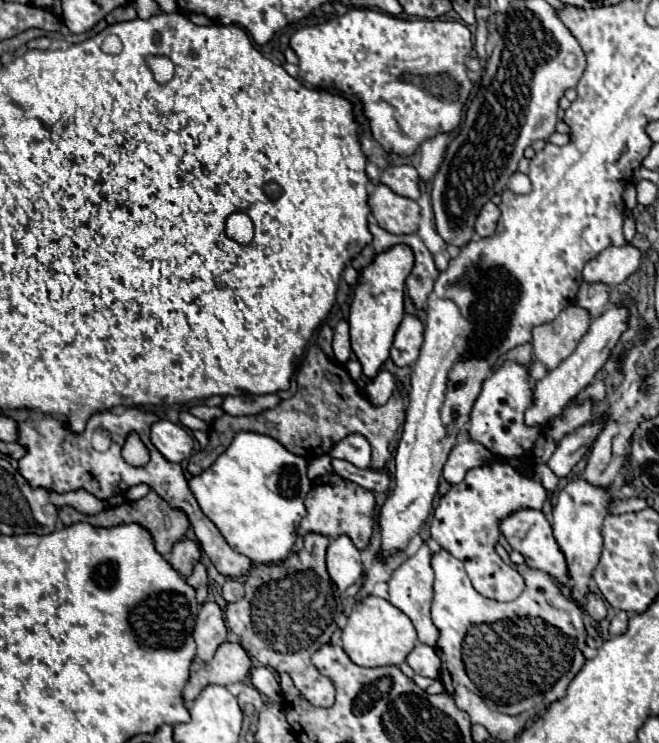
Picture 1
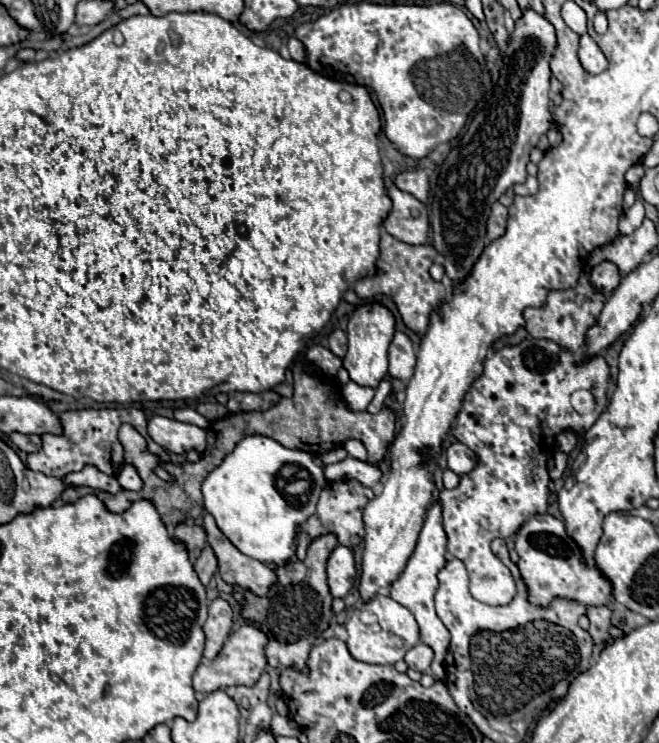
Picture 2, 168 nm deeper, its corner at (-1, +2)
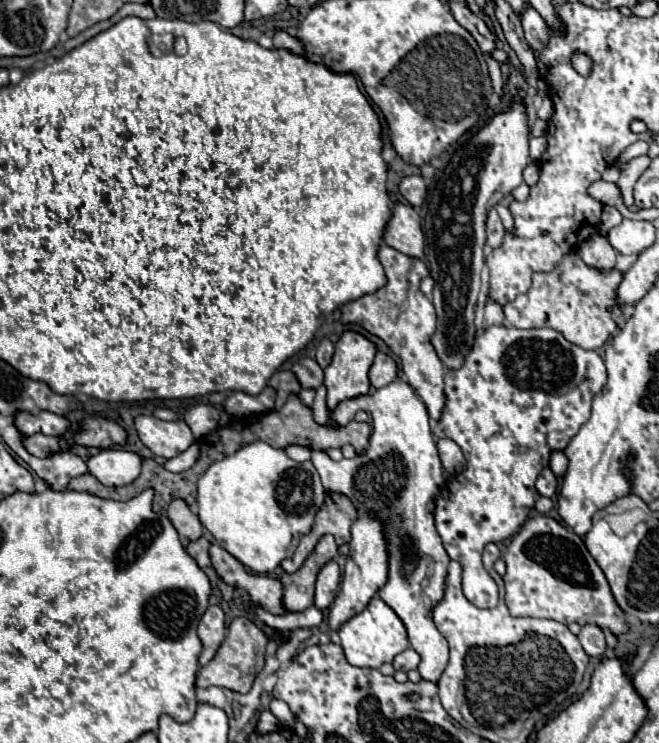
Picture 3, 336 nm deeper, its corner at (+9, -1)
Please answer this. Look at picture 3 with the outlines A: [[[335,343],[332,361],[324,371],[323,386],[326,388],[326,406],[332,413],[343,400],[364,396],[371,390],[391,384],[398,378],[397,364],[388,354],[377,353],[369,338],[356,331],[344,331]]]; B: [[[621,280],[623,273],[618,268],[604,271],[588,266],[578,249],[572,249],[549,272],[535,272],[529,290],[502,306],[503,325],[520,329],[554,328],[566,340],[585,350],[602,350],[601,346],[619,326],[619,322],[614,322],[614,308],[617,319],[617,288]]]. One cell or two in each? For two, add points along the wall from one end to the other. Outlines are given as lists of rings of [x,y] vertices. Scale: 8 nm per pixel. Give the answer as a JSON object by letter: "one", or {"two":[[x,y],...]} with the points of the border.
{"A":{"two":[[377,353],[367,372],[369,385],[372,389]]},"B":"one"}

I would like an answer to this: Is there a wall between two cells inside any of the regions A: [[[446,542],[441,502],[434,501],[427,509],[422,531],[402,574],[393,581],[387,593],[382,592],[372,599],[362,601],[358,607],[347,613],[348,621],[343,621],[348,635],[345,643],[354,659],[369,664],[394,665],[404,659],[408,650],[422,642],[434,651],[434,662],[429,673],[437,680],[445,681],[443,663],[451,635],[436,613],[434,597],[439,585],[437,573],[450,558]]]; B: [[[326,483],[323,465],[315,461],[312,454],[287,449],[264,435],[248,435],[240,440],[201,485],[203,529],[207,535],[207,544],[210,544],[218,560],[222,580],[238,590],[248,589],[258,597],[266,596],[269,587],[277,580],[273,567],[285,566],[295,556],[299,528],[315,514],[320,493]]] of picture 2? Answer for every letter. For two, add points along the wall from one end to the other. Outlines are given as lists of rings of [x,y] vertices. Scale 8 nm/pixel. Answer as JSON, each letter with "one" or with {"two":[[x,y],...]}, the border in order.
{"A":{"two":[[387,592],[413,616],[418,626],[421,641]]},"B":{"two":[[204,511],[214,519],[219,530],[241,552],[272,567]]}}

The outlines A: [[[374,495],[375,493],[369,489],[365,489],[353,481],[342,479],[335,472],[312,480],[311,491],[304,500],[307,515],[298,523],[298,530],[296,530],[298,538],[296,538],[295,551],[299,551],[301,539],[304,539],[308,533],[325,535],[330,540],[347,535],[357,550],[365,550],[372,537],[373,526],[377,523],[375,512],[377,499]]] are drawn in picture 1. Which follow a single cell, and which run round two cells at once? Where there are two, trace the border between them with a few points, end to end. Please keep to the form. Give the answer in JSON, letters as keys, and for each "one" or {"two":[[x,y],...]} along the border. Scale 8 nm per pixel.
{"A":"one"}

